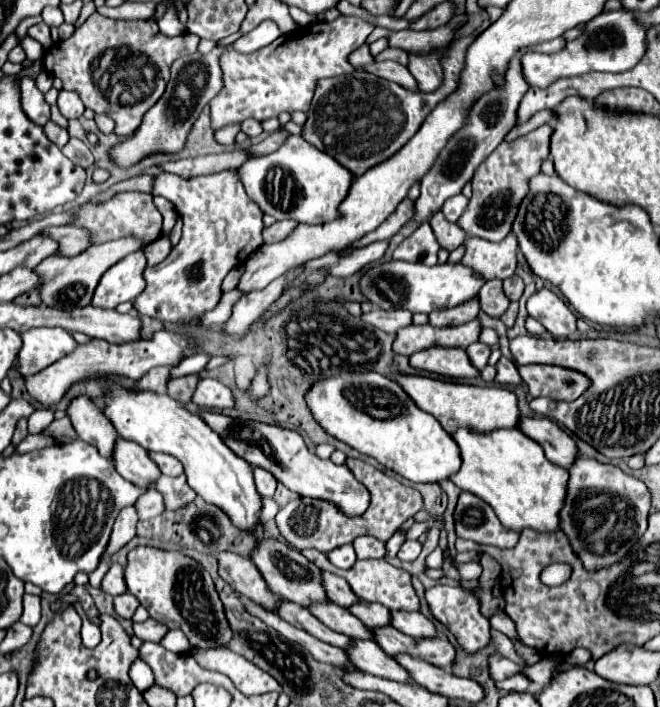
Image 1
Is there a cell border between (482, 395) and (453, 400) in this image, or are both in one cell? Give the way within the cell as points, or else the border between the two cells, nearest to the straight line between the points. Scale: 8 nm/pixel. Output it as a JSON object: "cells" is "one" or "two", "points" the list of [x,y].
{"cells":"one","points":[[467,393]]}

